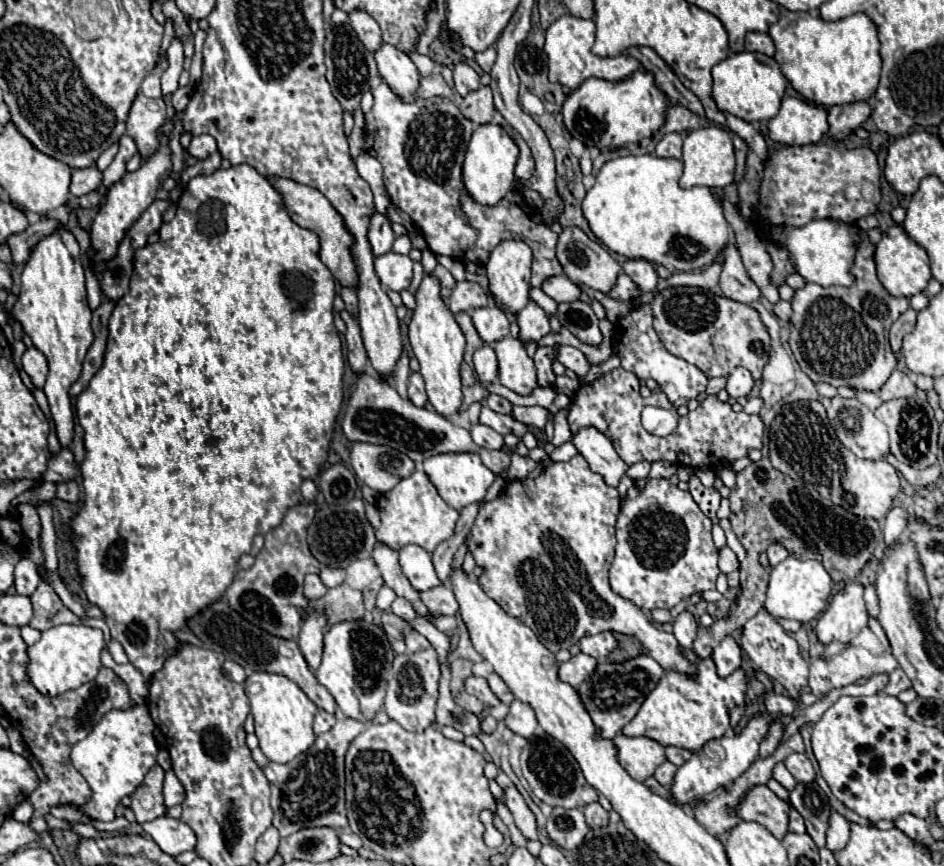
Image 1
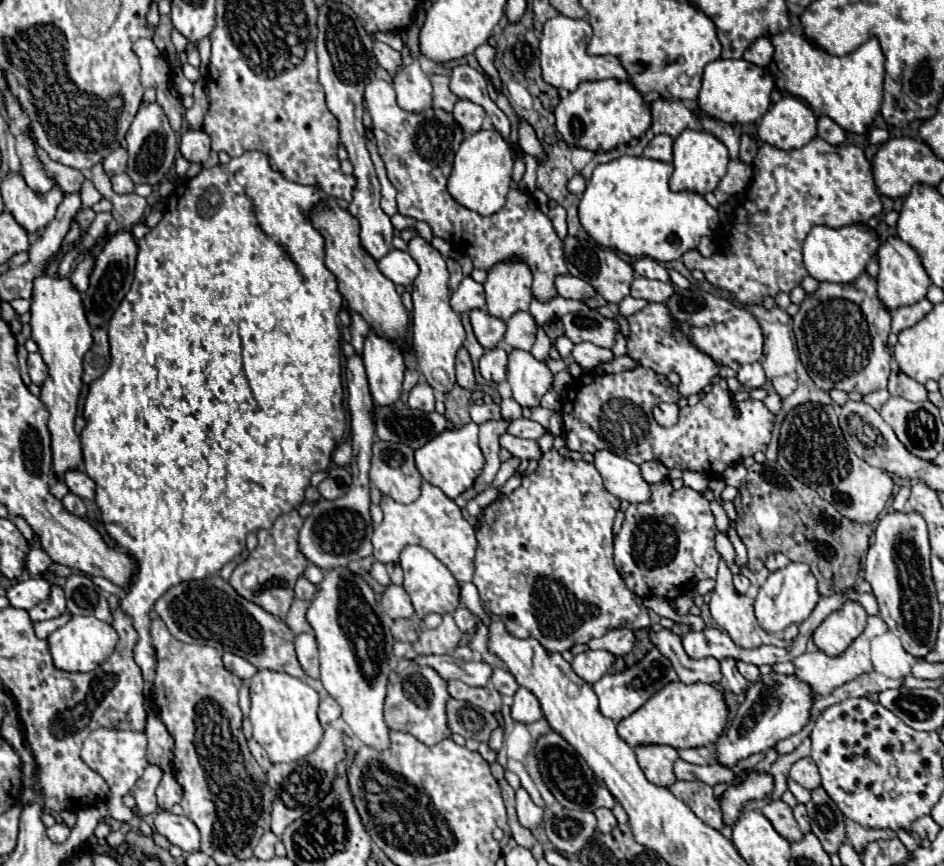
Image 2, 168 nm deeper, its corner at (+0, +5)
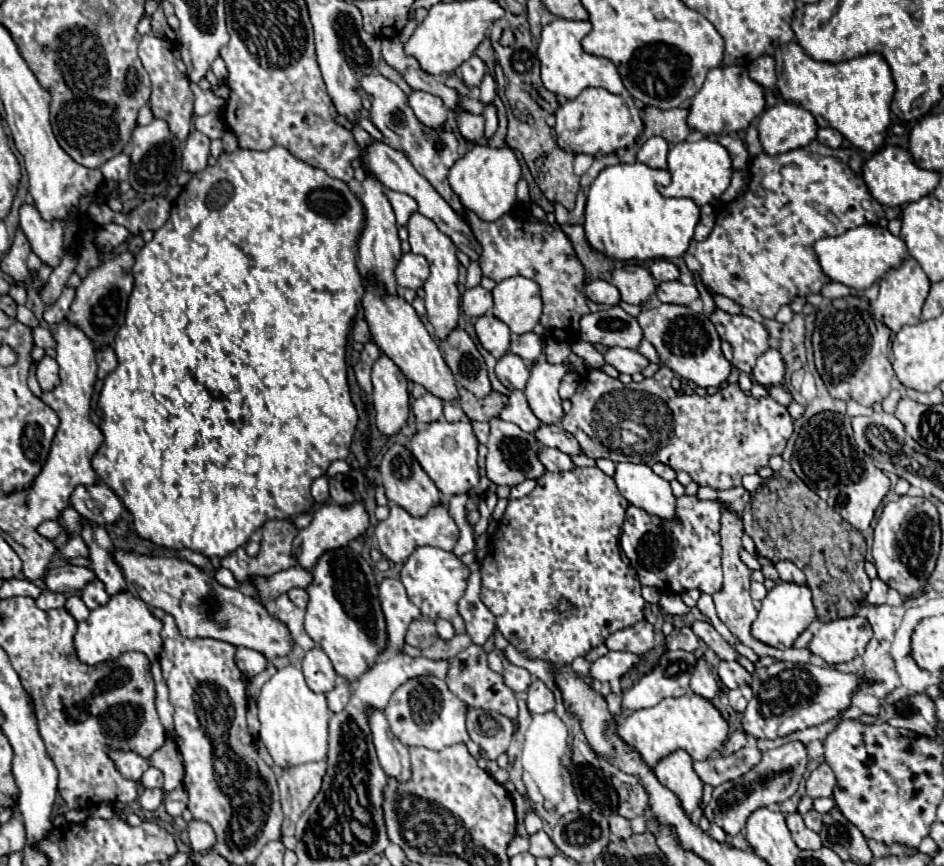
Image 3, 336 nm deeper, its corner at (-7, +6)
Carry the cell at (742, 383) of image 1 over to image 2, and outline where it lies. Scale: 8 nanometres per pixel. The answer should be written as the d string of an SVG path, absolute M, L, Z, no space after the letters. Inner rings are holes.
M747 363L743 367L739 367L737 371L737 381L741 383L743 389L751 391L751 389L757 389L757 387L763 387L767 377L765 377L765 371L761 367L761 363Z

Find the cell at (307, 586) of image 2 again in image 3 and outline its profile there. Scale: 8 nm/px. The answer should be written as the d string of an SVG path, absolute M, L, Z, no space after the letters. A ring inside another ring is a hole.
M292 588L290 592L288 592L288 598L298 606L298 608L306 608L306 604L308 604L308 594L306 594L306 590L302 590L302 588Z

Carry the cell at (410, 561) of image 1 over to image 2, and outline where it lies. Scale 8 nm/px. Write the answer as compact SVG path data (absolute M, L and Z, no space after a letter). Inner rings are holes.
M409 545L401 551L399 565L403 567L403 573L405 573L403 589L409 593L419 619L423 619L429 613L445 615L459 607L459 585L457 585L455 577L431 551L427 551L421 545Z

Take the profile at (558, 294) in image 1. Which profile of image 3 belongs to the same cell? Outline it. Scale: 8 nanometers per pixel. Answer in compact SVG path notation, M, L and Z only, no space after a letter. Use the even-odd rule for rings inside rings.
M594 280L590 284L586 284L584 288L584 294L596 302L596 304L608 304L608 306L614 306L620 302L620 294L618 294L618 288L606 280Z

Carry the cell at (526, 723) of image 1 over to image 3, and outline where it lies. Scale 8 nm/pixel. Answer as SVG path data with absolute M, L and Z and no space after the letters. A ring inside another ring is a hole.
M532 680L530 688L528 688L528 710L530 714L544 714L554 710L554 692L542 682L542 680Z

